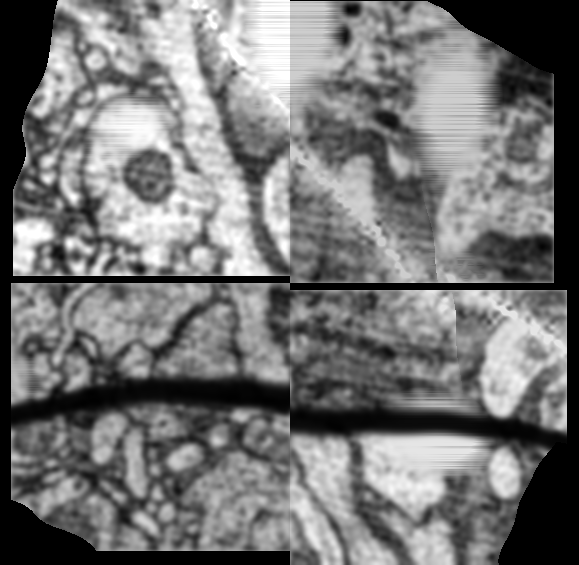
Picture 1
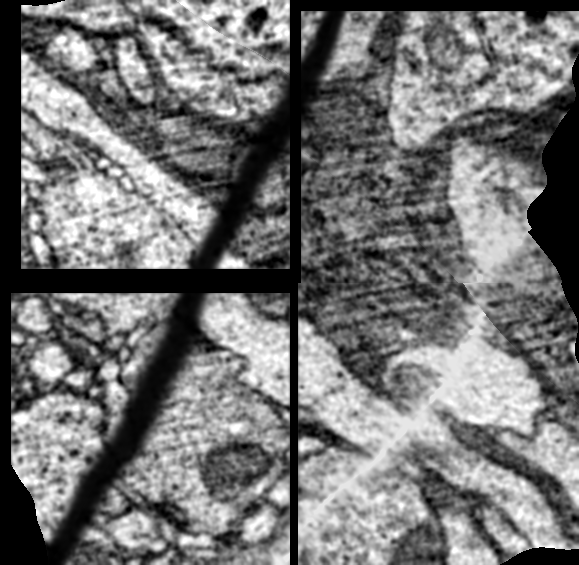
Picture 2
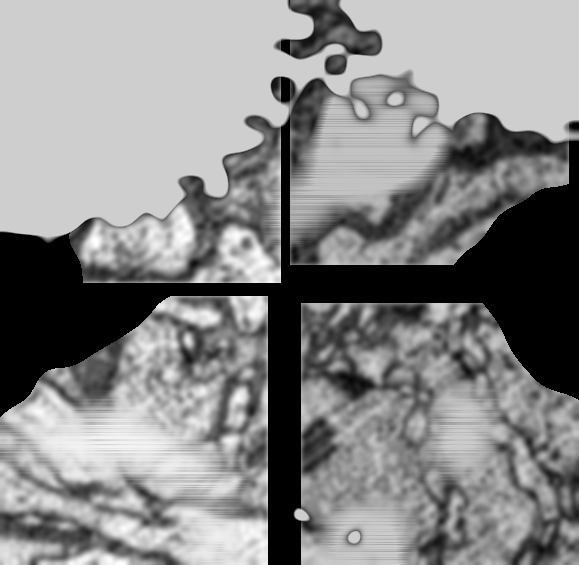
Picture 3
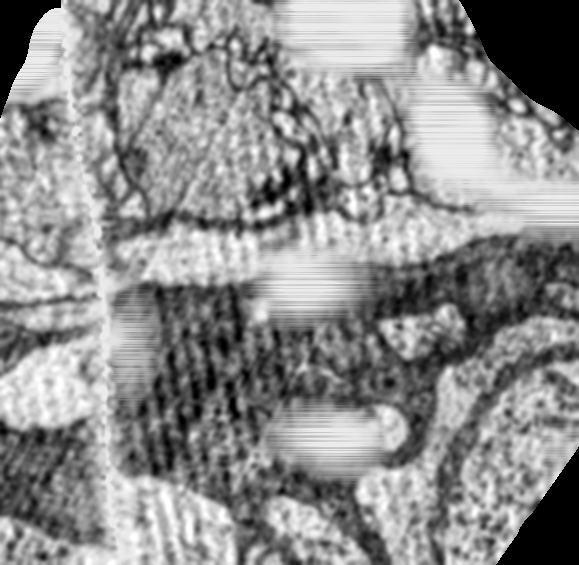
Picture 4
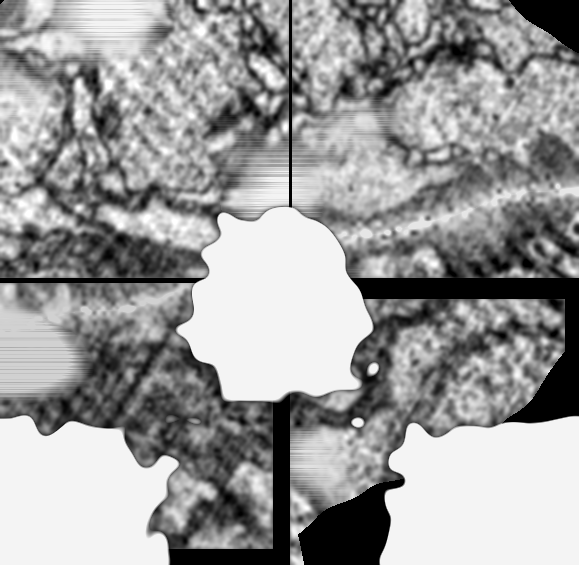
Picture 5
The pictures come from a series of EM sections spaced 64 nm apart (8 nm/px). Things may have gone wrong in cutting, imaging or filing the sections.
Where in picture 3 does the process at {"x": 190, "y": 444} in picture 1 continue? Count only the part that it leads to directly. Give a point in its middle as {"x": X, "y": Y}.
{"x": 235, "y": 416}

